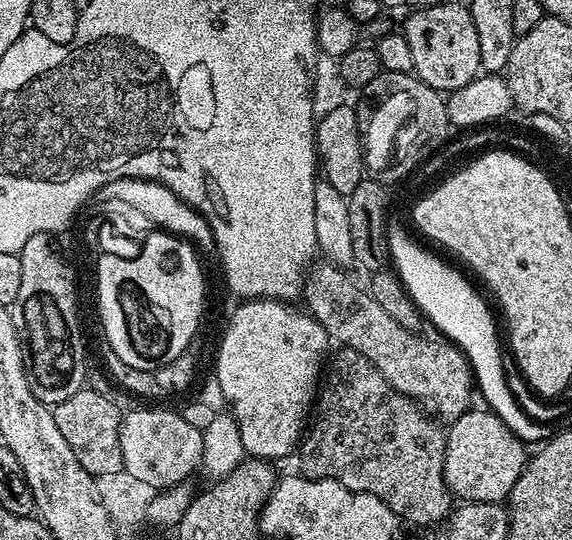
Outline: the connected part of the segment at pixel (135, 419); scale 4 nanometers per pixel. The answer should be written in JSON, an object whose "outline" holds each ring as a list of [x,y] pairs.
{"outline":[[[130,410],[122,414],[120,424],[120,452],[122,468],[145,484],[165,488],[187,481],[195,469],[199,469],[202,460],[202,431],[192,428],[175,410]]]}

